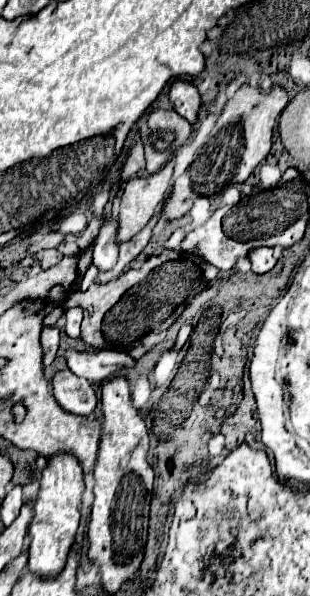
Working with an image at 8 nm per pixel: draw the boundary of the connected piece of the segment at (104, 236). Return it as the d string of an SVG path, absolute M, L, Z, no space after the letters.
M112 215L102 227L94 243L94 265L98 271L110 271L118 261L118 245L114 243L116 215Z

